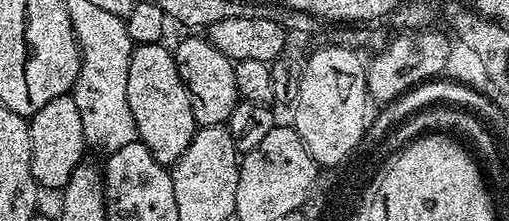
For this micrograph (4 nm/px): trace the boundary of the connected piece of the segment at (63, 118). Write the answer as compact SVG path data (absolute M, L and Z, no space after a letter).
M70 94L52 98L48 106L36 110L36 114L29 117L28 123L32 138L32 178L42 190L65 188L68 178L72 178L79 164L83 163L85 156L82 155L88 152L79 107Z

